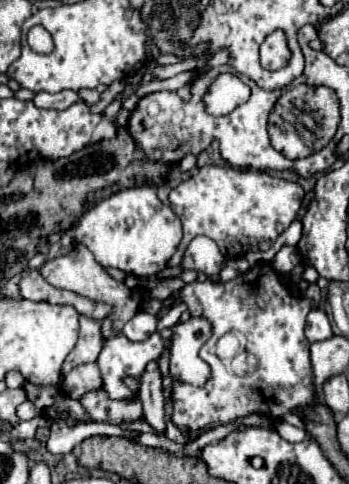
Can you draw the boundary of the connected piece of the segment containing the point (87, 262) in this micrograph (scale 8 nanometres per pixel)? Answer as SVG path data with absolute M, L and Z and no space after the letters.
M74 246L66 256L60 256L52 262L46 262L42 266L42 276L46 278L46 282L50 282L54 288L60 288L60 290L70 290L78 296L84 296L84 298L90 298L94 302L104 302L110 308L110 316L112 316L112 332L118 336L122 334L122 328L124 324L136 314L140 312L142 308L142 300L144 300L144 294L140 290L130 290L124 282L118 282L114 278L110 278L106 274L106 270L94 260L94 256L90 254L90 250L86 250L86 246Z

